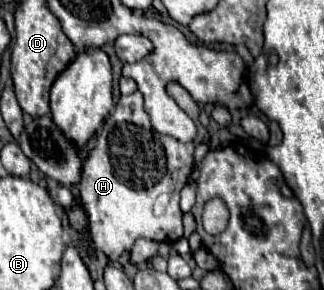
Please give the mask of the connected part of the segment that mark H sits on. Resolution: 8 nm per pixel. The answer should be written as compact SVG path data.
M168 84L166 90L198 126L196 140L181 143L170 136L156 134L144 110L144 96L134 92L120 96L84 166L80 196L90 220L88 232L94 246L114 264L118 264L118 258L128 252L138 238L166 244L182 238L180 188L192 171L194 146L208 140L208 130L198 122L198 104L180 84Z

